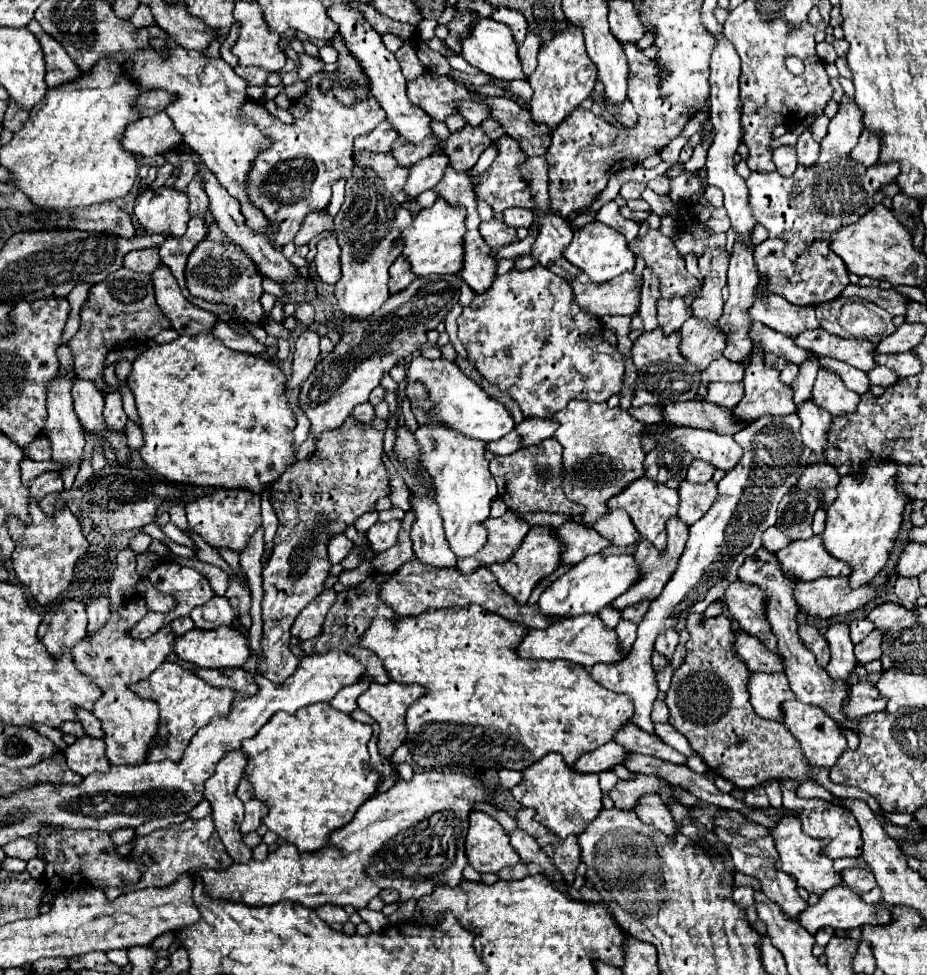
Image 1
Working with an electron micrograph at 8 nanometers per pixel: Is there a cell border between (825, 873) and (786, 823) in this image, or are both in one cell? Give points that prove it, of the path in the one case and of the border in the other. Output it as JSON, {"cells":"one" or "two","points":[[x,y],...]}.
{"cells":"one","points":[[796,860],[796,837]]}

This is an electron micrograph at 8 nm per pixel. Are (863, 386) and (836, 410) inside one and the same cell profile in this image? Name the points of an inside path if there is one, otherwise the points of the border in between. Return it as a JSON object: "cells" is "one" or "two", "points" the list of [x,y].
{"cells":"two","points":[[820,367],[831,369],[831,372],[835,372],[835,374],[838,374],[843,379],[845,386],[849,390],[860,395]]}

